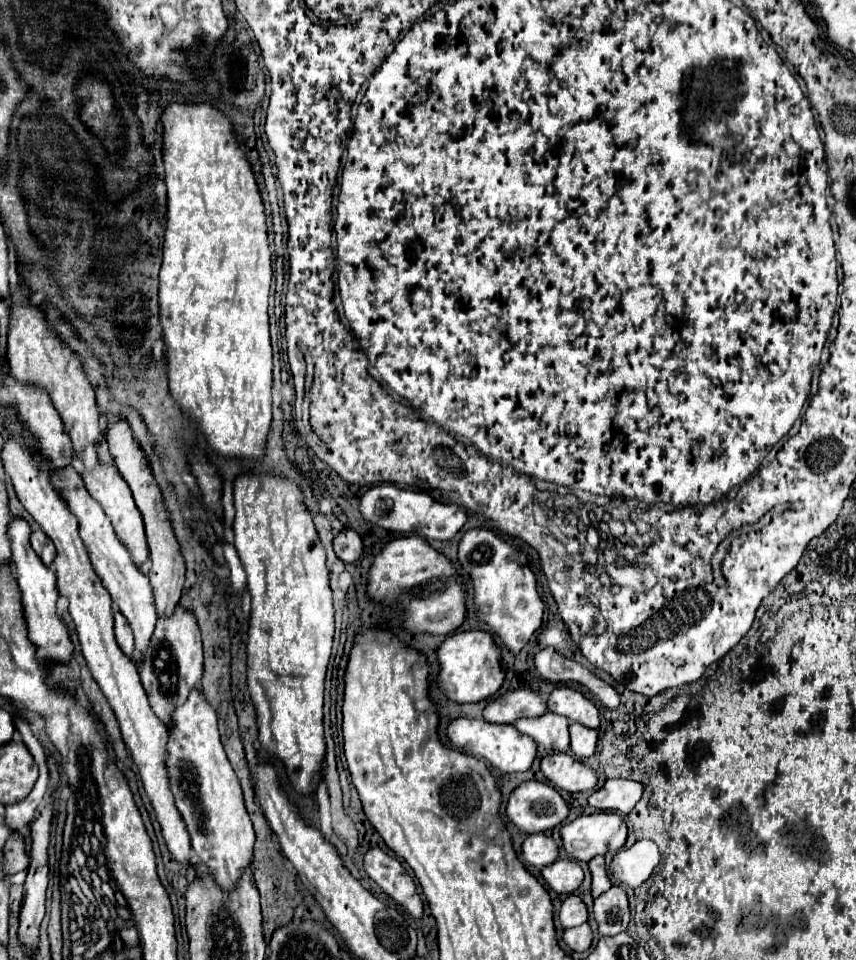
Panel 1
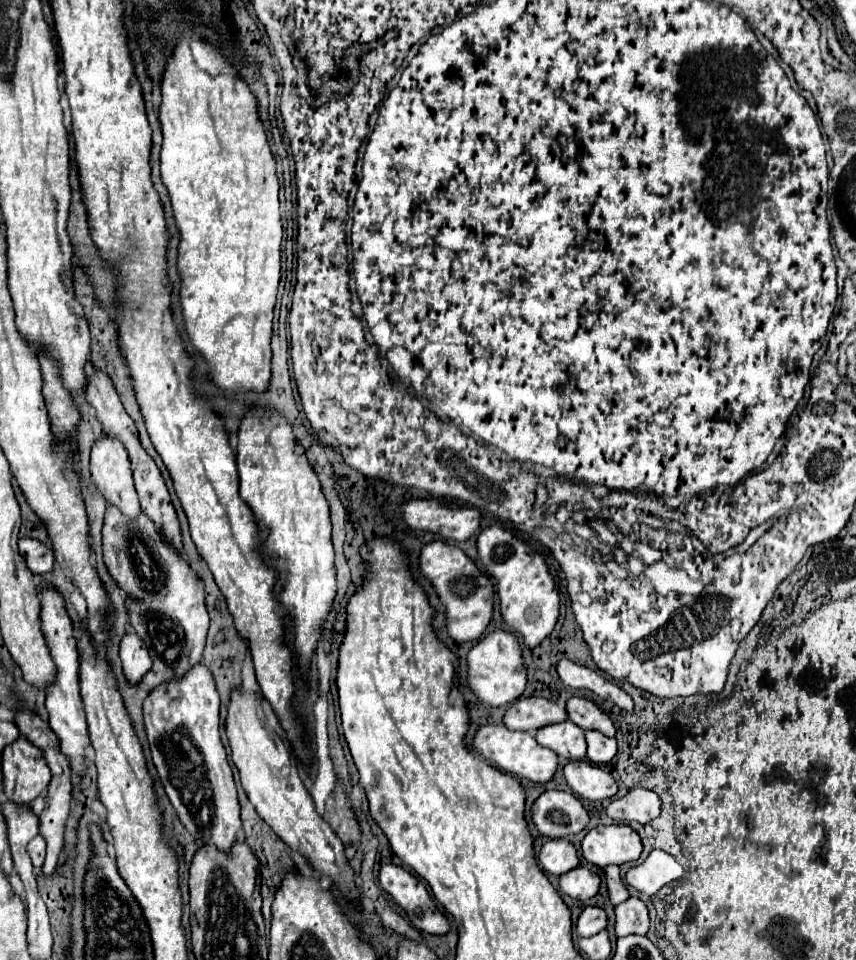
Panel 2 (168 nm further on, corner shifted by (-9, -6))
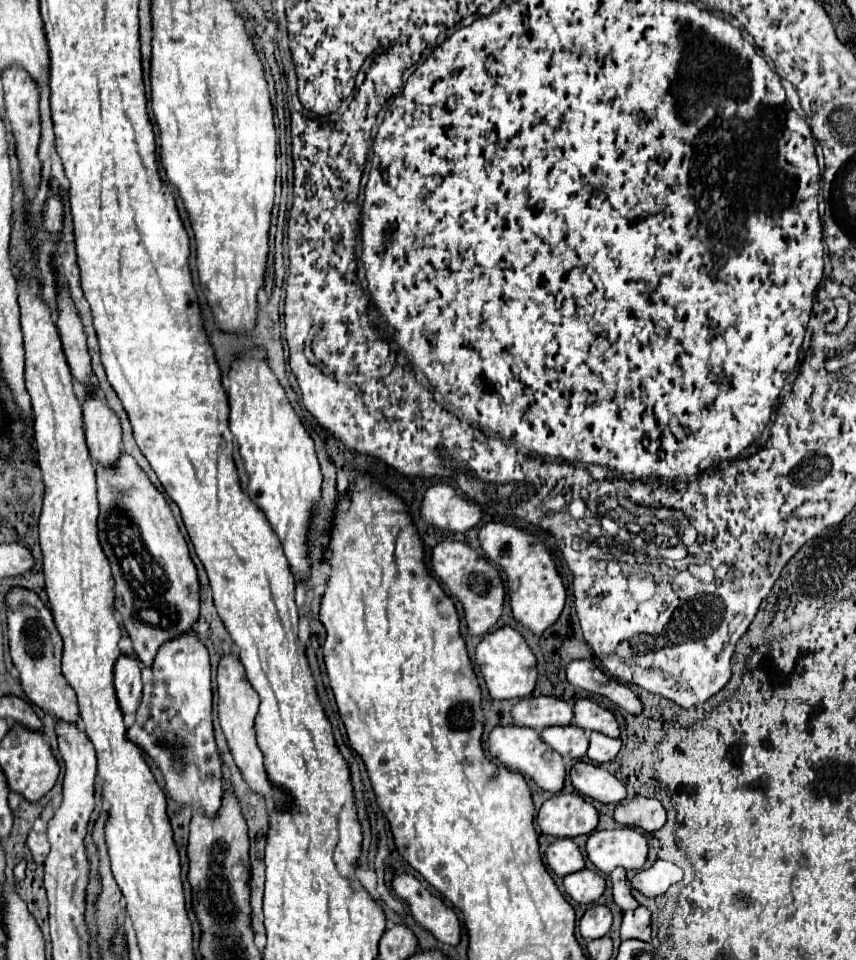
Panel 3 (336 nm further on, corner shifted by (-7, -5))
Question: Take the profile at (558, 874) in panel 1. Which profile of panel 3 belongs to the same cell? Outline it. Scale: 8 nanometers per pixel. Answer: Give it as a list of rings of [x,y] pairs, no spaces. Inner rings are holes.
[[[588,868],[564,876],[562,882],[564,882],[564,890],[572,896],[572,900],[576,900],[580,904],[590,904],[590,902],[598,900],[606,886],[602,874],[592,872]]]

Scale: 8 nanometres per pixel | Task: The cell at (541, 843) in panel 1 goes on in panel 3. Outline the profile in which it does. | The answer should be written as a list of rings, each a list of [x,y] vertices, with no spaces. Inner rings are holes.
[[[562,838],[562,840],[552,842],[546,848],[544,856],[546,856],[550,870],[560,878],[570,874],[570,872],[578,872],[584,868],[582,852],[578,850],[578,846],[570,838]]]

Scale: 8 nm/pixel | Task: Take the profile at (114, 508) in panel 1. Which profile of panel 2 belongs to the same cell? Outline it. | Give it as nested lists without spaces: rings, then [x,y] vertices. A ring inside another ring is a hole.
[[[102,435],[98,441],[94,441],[90,453],[90,473],[92,483],[98,487],[102,497],[120,507],[124,515],[132,517],[142,511],[132,481],[130,459],[118,439]]]

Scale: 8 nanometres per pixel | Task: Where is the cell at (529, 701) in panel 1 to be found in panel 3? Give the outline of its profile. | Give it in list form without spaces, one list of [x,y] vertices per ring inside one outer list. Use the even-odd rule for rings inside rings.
[[[554,696],[522,698],[512,708],[514,724],[522,724],[528,728],[568,726],[572,722],[572,716],[572,706]]]

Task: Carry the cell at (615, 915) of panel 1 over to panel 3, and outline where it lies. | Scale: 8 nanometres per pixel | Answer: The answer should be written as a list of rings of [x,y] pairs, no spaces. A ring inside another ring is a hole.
[[[638,906],[636,910],[624,912],[622,928],[620,928],[620,938],[622,940],[636,938],[636,940],[648,942],[650,940],[650,934],[652,934],[652,928],[650,928],[650,912],[644,906]]]

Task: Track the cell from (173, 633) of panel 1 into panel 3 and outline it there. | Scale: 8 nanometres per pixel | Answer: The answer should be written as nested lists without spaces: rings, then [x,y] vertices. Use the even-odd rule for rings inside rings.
[[[122,454],[118,466],[108,470],[104,466],[96,466],[98,476],[98,502],[100,502],[100,516],[98,516],[98,536],[102,550],[110,562],[112,578],[116,582],[114,592],[114,608],[122,616],[122,624],[132,638],[134,652],[142,660],[144,666],[152,666],[158,654],[158,648],[166,644],[166,640],[174,640],[194,628],[200,618],[200,582],[194,562],[188,554],[188,544],[178,530],[178,524],[172,516],[172,510],[156,490],[156,486],[148,480],[144,470],[136,464],[136,460],[128,454]]]

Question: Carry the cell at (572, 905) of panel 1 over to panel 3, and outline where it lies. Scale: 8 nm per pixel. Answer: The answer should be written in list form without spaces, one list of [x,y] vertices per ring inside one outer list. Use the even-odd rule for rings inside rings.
[[[592,906],[584,912],[582,920],[580,920],[580,934],[582,938],[586,940],[592,940],[592,938],[602,938],[608,934],[612,926],[612,914],[606,906]]]

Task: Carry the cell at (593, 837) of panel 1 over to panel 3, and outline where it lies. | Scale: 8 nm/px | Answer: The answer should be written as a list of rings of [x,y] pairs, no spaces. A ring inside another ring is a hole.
[[[616,828],[592,832],[586,840],[586,854],[590,862],[604,874],[616,866],[626,870],[640,870],[648,856],[646,838],[634,828]]]

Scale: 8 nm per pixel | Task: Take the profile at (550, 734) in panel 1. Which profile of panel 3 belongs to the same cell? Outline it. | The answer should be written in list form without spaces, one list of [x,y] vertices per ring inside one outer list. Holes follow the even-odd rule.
[[[576,724],[544,728],[540,732],[540,738],[548,746],[552,746],[564,760],[580,760],[586,756],[588,732],[584,732]]]

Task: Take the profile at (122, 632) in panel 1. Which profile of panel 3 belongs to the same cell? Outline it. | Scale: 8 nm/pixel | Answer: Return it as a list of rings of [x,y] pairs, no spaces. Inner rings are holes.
[[[122,654],[114,666],[114,686],[118,704],[124,714],[134,714],[140,704],[142,694],[142,678],[140,678],[140,662],[136,656]]]

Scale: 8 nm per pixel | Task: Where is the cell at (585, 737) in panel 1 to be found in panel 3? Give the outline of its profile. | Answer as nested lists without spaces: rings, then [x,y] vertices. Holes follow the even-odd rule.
[[[592,732],[590,734],[590,746],[588,746],[588,754],[586,756],[588,756],[590,762],[596,762],[596,764],[610,762],[620,752],[620,746],[622,746],[620,740],[608,738],[608,736],[600,734],[600,732]]]

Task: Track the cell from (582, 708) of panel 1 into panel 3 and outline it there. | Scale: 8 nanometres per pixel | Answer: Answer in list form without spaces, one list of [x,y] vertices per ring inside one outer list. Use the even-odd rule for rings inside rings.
[[[580,698],[574,704],[574,722],[576,726],[580,726],[582,730],[596,730],[602,732],[610,738],[618,738],[620,730],[618,730],[618,722],[614,718],[614,714],[606,708],[602,708],[600,704],[596,704],[590,698]]]

